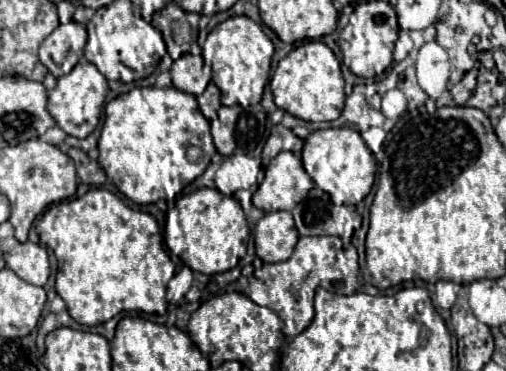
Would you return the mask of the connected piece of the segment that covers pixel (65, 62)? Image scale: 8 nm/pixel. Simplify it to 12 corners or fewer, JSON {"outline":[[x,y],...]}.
{"outline":[[69,21],[39,47],[41,63],[55,77],[83,57],[87,29]]}

